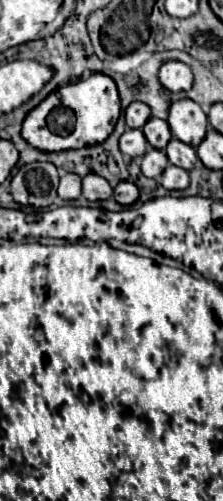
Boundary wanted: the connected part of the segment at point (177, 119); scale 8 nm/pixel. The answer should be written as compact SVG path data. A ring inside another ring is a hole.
M183 98L171 104L167 124L175 138L179 138L185 144L197 146L205 138L207 116L197 102Z

